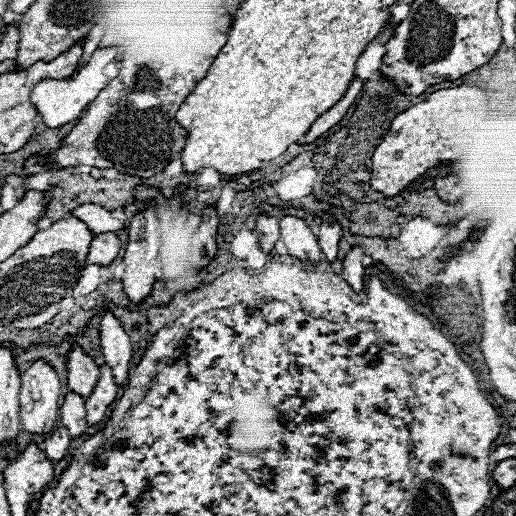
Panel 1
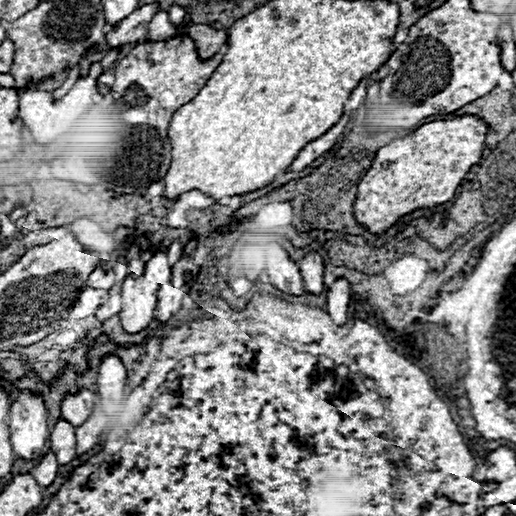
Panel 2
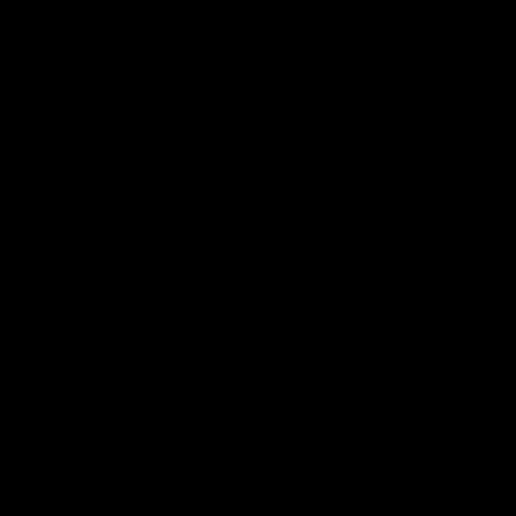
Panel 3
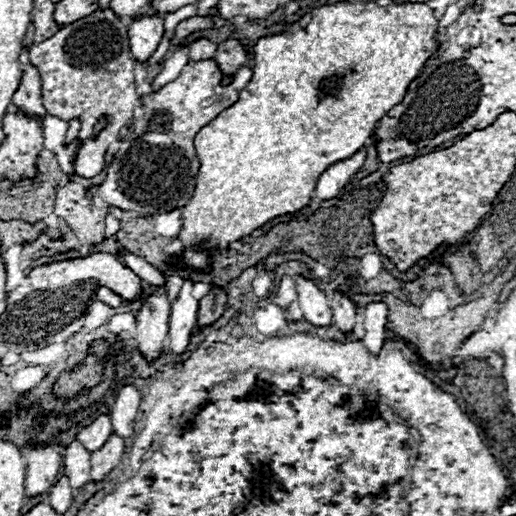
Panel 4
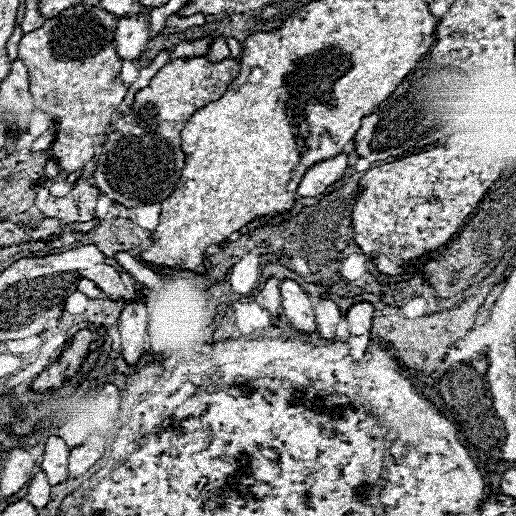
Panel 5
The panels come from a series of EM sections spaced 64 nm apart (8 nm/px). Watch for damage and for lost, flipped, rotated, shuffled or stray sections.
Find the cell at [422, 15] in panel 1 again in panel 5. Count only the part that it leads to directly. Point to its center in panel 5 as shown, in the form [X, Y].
[472, 71]

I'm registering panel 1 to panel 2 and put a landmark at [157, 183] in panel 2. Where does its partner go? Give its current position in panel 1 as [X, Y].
[171, 168]

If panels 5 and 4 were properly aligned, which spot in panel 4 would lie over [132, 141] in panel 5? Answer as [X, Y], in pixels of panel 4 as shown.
[148, 152]

